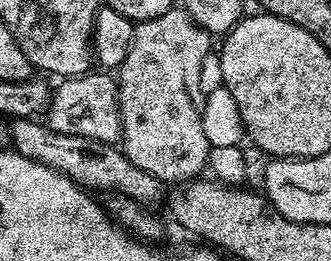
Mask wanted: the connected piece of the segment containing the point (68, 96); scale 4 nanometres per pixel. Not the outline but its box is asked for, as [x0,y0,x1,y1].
[44,72,122,145]

